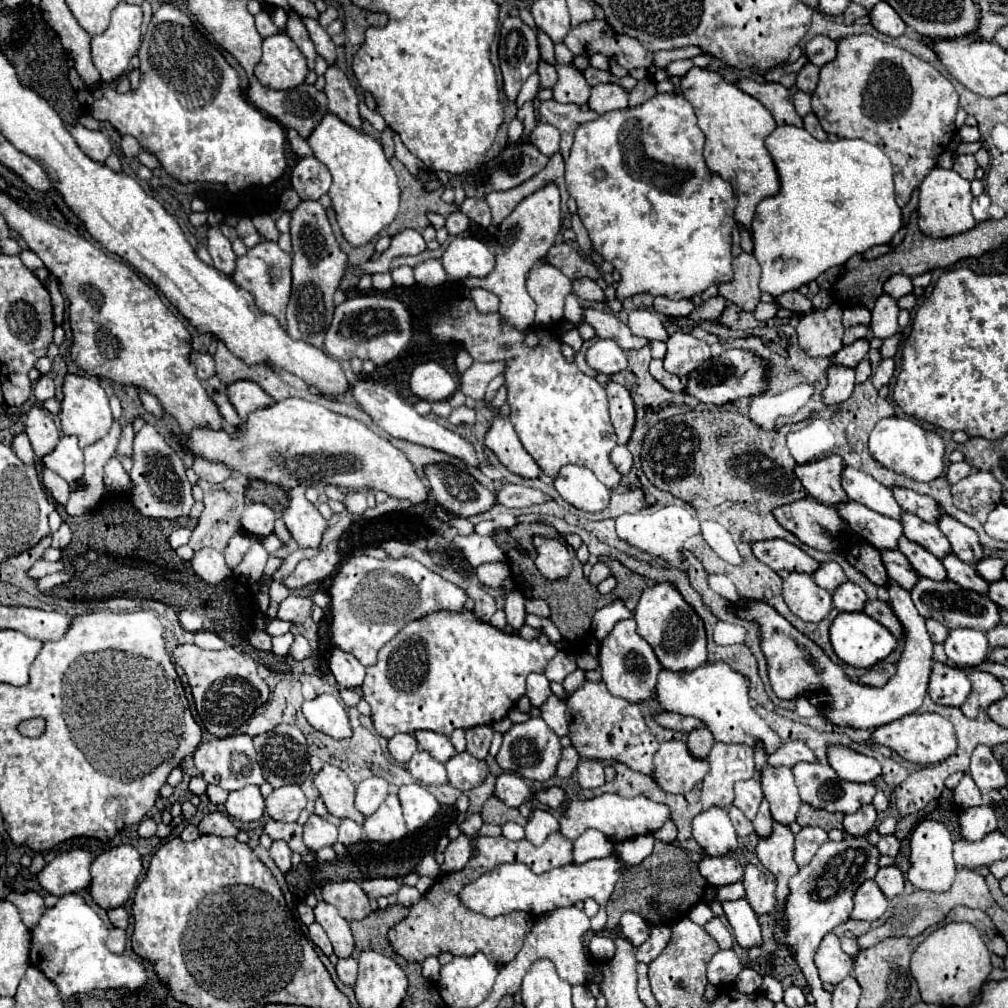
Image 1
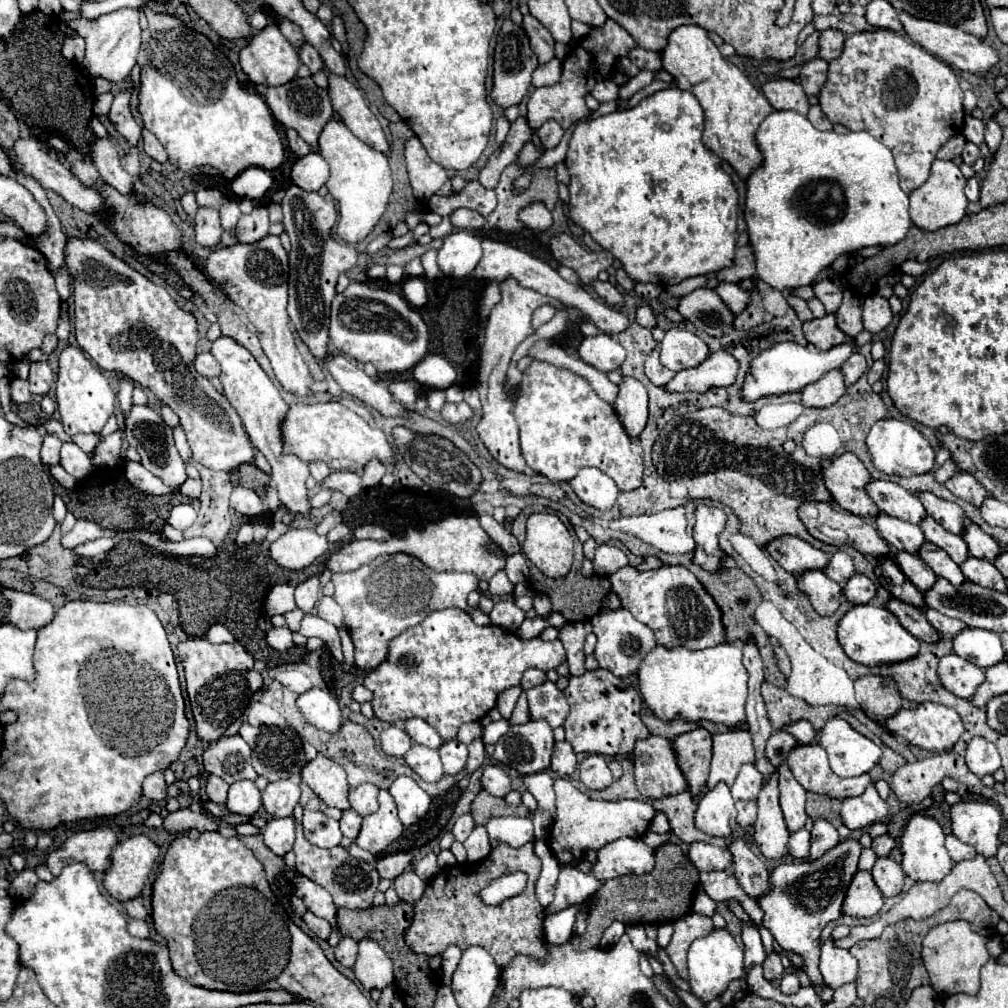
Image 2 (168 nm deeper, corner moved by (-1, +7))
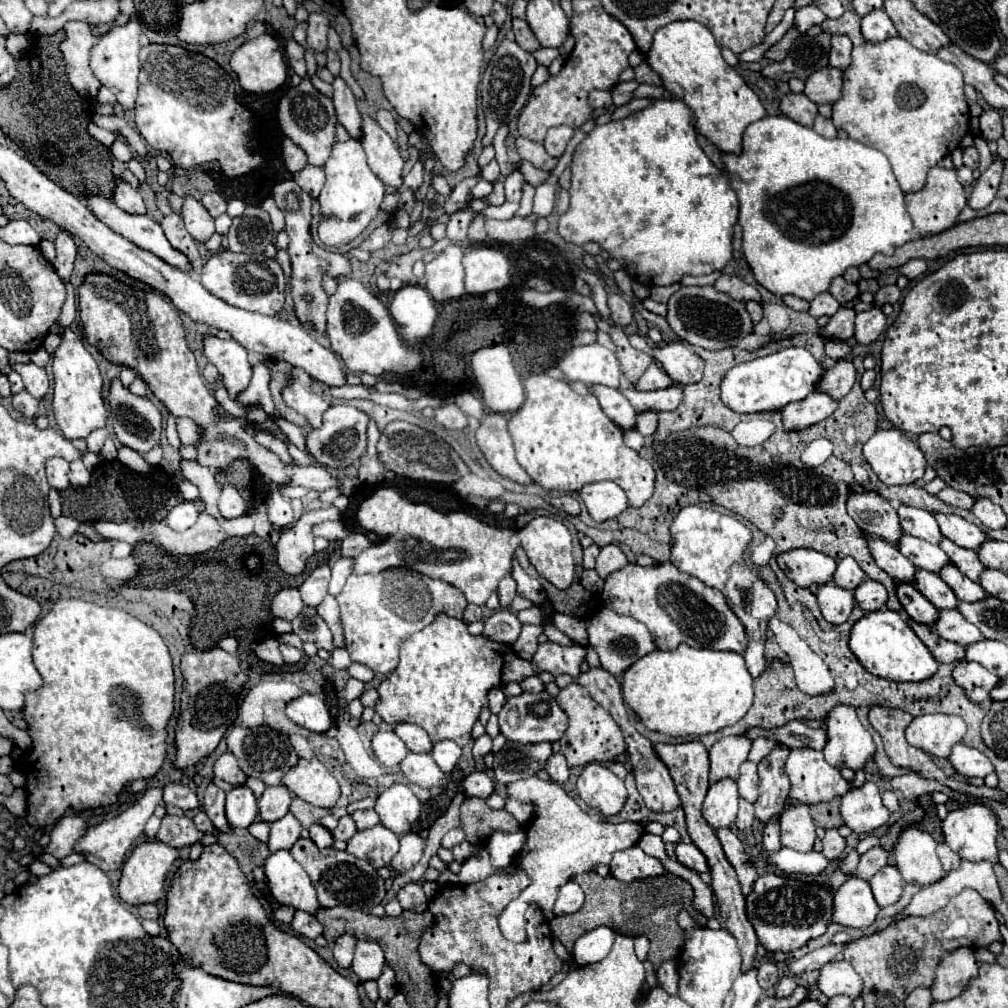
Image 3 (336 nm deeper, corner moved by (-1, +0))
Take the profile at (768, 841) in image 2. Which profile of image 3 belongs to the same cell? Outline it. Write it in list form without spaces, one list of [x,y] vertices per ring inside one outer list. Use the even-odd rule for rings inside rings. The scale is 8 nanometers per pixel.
[[[776,745],[776,749],[770,751],[758,763],[760,797],[754,803],[754,807],[756,807],[756,819],[762,823],[768,823],[768,819],[772,815],[780,813],[788,799],[790,781],[784,771],[784,761],[786,761],[788,753],[790,753],[790,749],[786,745]]]

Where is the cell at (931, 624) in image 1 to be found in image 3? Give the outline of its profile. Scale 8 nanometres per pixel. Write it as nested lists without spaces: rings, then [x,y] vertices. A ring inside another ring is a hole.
[[[952,609],[952,611],[940,611],[940,619],[936,621],[934,629],[938,631],[940,637],[954,641],[958,645],[972,645],[984,639],[984,635],[980,633],[980,629],[972,623],[968,623],[964,619],[964,615],[960,615],[960,611]]]

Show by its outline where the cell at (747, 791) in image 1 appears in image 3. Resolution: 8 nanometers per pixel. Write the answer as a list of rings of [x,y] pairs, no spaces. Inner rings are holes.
[[[744,761],[742,767],[740,767],[740,777],[738,777],[738,791],[740,791],[740,797],[750,801],[750,803],[756,803],[758,799],[758,771],[756,771],[756,763],[752,761]]]

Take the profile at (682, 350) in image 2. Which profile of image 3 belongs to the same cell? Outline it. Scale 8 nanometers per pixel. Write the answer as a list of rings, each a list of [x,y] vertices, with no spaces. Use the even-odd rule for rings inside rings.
[[[674,341],[666,347],[654,349],[654,357],[662,363],[664,371],[676,383],[688,385],[688,383],[698,383],[702,379],[704,361],[690,349],[688,343]]]

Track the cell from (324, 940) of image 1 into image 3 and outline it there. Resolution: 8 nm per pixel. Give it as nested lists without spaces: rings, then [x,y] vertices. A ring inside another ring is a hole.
[[[298,911],[294,913],[294,919],[292,919],[292,929],[298,933],[298,935],[304,935],[308,939],[316,939],[318,935],[322,935],[322,927],[320,923],[316,921],[314,915],[306,913],[306,911]]]

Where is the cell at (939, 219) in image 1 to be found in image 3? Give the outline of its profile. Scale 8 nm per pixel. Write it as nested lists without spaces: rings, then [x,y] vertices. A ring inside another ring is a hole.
[[[932,167],[928,171],[926,185],[916,193],[906,193],[904,203],[906,203],[906,209],[912,217],[912,221],[914,221],[914,227],[920,231],[922,237],[926,237],[926,235],[942,233],[942,231],[950,229],[952,225],[956,225],[956,219],[958,219],[960,211],[966,207],[966,191],[958,183],[954,169]]]

